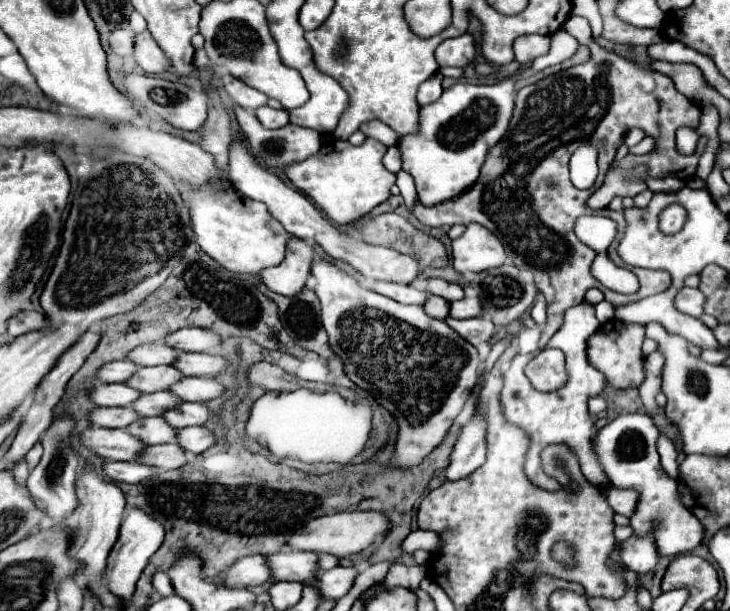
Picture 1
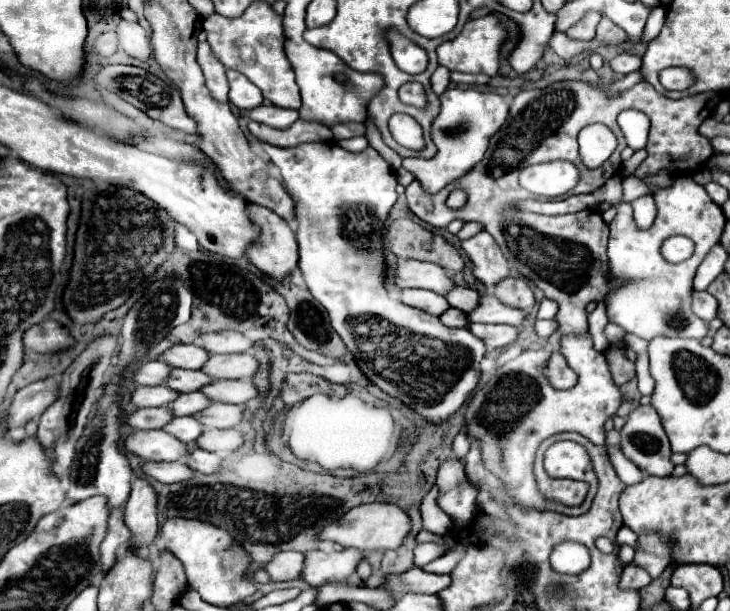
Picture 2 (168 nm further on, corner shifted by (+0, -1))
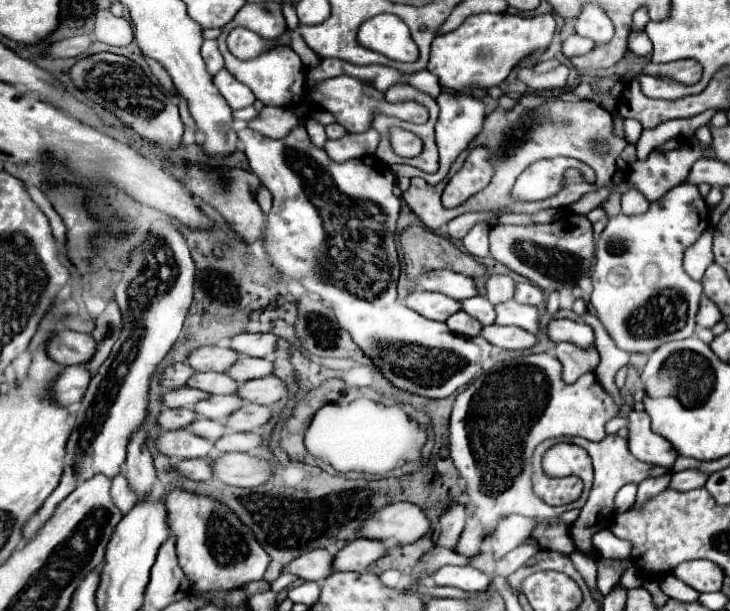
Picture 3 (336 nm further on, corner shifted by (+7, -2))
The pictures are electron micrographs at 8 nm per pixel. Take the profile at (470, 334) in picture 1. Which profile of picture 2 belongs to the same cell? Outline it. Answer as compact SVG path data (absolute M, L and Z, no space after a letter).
M469 323L467 329L479 337L487 347L505 347L517 337L517 329L511 325L489 325L489 323Z

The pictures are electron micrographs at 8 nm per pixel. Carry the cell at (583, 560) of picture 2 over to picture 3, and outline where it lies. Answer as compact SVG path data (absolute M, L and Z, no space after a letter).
M528 354L528 356L518 356L512 358L510 362L498 366L494 372L484 374L470 382L454 402L454 414L450 418L450 454L460 470L460 476L464 476L464 506L468 510L468 520L464 526L464 532L460 536L458 554L464 556L476 556L482 552L484 540L496 530L498 520L510 514L522 514L532 520L536 520L534 528L534 538L538 541L540 548L544 550L554 550L560 554L572 554L576 550L568 526L558 526L560 514L572 510L581 509L588 500L592 488L592 462L588 458L588 452L584 452L580 446L574 444L556 444L552 446L542 460L542 466L548 474L552 476L578 476L584 482L584 488L580 498L564 506L548 506L542 502L534 490L532 490L532 454L534 448L544 442L546 438L558 438L558 436L582 436L592 442L600 442L606 436L606 422L618 416L618 406L616 402L606 394L606 390L600 386L594 374L584 374L578 378L574 384L564 384L562 382L562 366L560 362L550 356L550 354Z

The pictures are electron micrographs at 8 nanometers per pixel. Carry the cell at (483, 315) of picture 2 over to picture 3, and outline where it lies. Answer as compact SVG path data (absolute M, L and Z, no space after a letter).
M514 300L498 304L496 306L496 324L512 324L520 326L532 334L538 334L540 330L540 310L536 306L528 304L518 304Z

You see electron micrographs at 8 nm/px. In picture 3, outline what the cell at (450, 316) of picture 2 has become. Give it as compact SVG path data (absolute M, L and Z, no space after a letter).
M456 312L456 314L452 314L452 316L446 320L446 324L448 324L448 328L450 328L454 334L468 336L468 338L478 336L478 334L482 332L482 328L484 328L476 318L472 318L472 316L466 314L466 312Z

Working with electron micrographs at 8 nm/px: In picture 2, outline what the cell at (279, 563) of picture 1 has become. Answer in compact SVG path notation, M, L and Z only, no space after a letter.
M355 549L345 551L307 551L303 561L301 579L311 587L321 587L327 583L343 583L347 577L355 575L357 563L363 555Z

